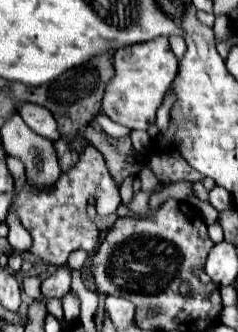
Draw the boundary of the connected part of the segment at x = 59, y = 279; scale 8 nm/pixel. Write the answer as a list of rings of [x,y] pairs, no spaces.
[[[59,266],[47,280],[43,280],[41,284],[41,292],[43,296],[55,296],[61,298],[63,294],[67,294],[71,290],[71,268]]]

